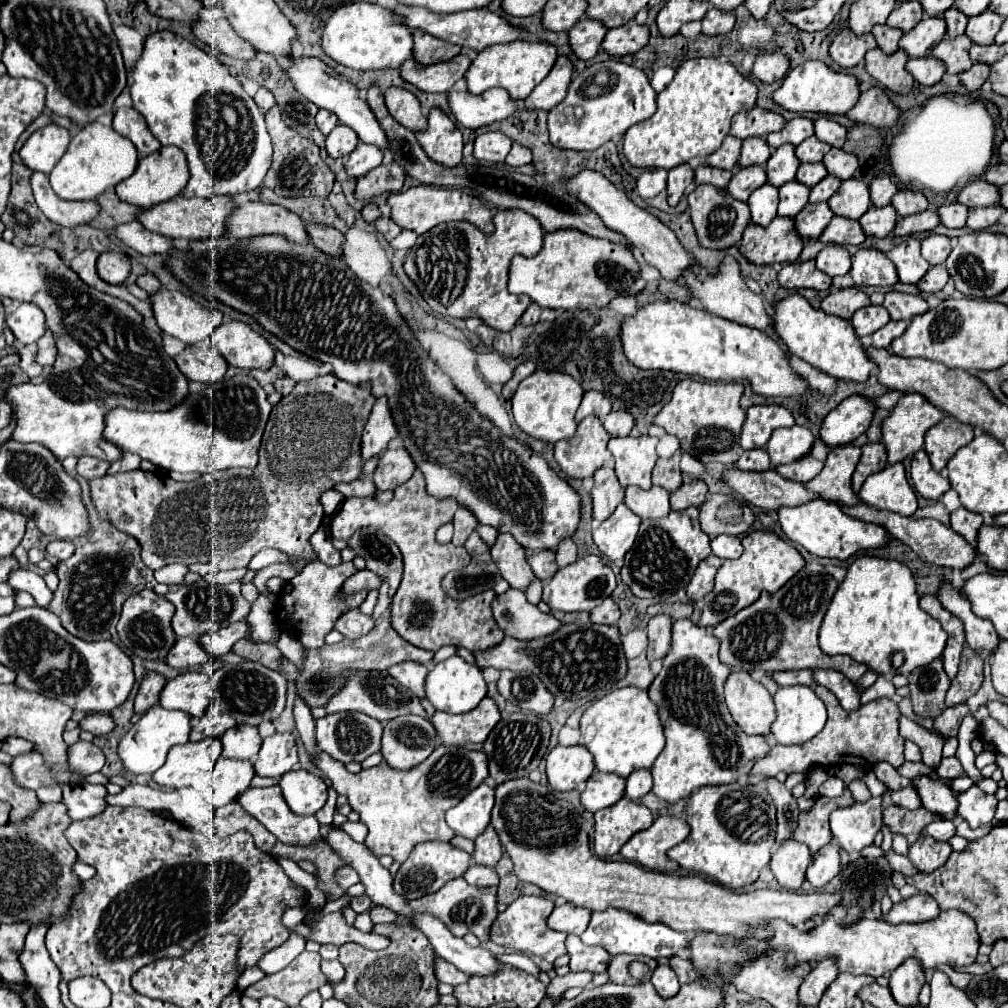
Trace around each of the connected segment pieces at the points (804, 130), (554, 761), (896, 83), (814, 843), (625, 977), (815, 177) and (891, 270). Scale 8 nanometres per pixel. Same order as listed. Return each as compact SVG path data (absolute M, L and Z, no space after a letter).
M798 116L794 120L790 120L780 132L774 132L766 138L768 146L770 148L780 148L782 144L794 144L798 146L802 140L806 140L808 136L814 134L814 122L810 118L804 118L804 116Z
M556 746L546 756L548 782L558 792L580 788L594 772L594 758L582 746Z
M872 48L866 54L868 74L878 80L884 88L898 94L908 94L914 84L914 78L910 76L910 72L906 72L906 62L908 56L902 50L894 52L892 56L886 56L880 48Z
M850 792L842 794L840 798L822 798L822 796L818 796L810 810L800 812L798 828L794 830L794 840L804 842L810 848L810 852L816 854L832 838L832 832L830 832L830 826L828 826L830 812L836 810L836 808L848 806L848 804L854 804L854 798L852 798Z
M614 956L608 964L610 980L616 982L616 984L640 984L644 980L644 976L634 978L634 974L630 972L632 962L640 962L640 960L636 960L634 956Z
M806 162L806 164L800 164L798 168L798 174L796 174L796 180L802 182L804 186L812 188L816 186L822 178L826 178L828 172L826 172L826 166L822 162Z
M860 248L848 272L856 286L892 286L898 282L896 268L888 256L874 248Z

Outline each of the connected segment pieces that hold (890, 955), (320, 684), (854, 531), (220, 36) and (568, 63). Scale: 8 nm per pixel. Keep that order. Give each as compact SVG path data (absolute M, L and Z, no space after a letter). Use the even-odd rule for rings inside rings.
M958 910L940 912L936 920L924 924L892 926L884 920L862 918L858 920L858 924L850 924L850 928L846 928L844 924L836 924L836 920L828 914L820 926L808 932L800 932L796 926L786 924L784 920L774 920L774 924L770 926L774 930L774 936L764 942L768 944L768 950L778 948L786 952L786 960L784 960L786 966L794 966L798 962L818 962L824 958L834 958L838 964L838 972L848 972L854 976L870 974L874 978L892 972L910 956L920 958L926 970L936 968L940 964L970 966L976 962L976 954L980 946L974 920Z
M388 612L384 614L384 620L380 624L374 626L374 632L368 632L366 636L360 636L358 640L340 640L336 644L326 644L322 650L308 650L308 658L304 662L304 670L300 672L298 680L296 680L296 688L298 694L302 694L302 698L306 698L308 706L324 706L326 700L340 688L342 678L340 674L344 670L388 670L390 666L398 664L398 662L420 662L424 666L432 664L434 652L428 650L420 650L416 646L412 646L410 642L402 640L390 626L388 620Z
M816 498L814 502L806 502L800 506L786 506L778 508L778 518L784 534L804 546L810 554L822 556L822 558L836 558L836 560L848 560L858 550L868 548L880 548L886 544L886 530L878 524L870 524L864 520L858 520L854 516L848 516L838 502Z
M198 20L198 24L192 24L192 34L206 42L208 46L214 46L218 52L224 52L234 58L252 58L256 54L252 44L246 44L234 28L226 20L216 20L216 22L206 22Z
M558 56L554 68L550 70L550 74L538 84L538 88L534 88L534 92L524 100L526 108L542 108L542 110L550 110L554 108L558 102L564 100L570 80L574 74L574 64L568 56Z

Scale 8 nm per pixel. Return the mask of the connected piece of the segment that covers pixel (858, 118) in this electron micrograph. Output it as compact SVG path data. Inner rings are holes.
M872 86L860 94L858 104L846 116L854 122L870 124L876 128L890 128L898 122L900 110L892 104L880 86Z

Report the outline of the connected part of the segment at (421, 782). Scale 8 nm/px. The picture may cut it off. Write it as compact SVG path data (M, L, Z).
M438 746L422 764L406 772L378 764L352 774L342 762L324 752L310 754L310 760L330 778L332 788L348 798L348 804L358 812L360 822L368 826L364 844L374 852L374 856L380 858L388 854L398 862L404 862L420 842L450 840L454 832L444 822L444 812L466 798L472 788L478 788L478 784L488 776L486 754L462 746Z

